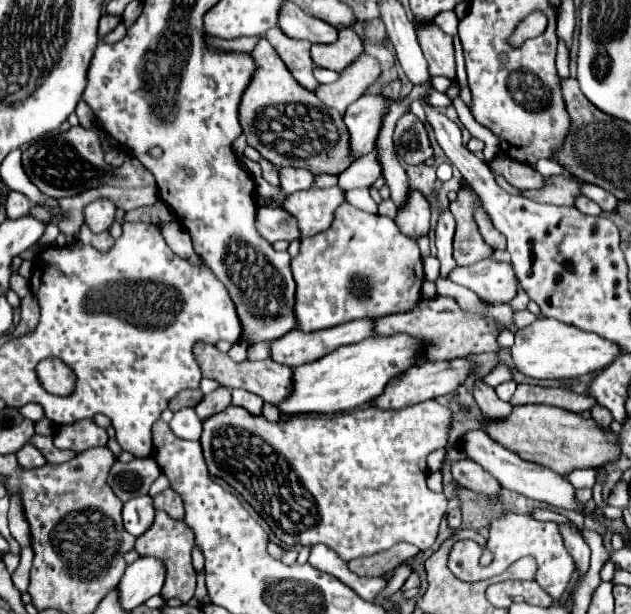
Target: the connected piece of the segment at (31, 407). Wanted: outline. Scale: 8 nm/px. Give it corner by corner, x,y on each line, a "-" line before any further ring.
26,404
26,406
20,408
20,412
22,412
24,418
28,418
28,420
32,420
32,422
40,422
40,420
44,418
42,406
38,406
38,404

